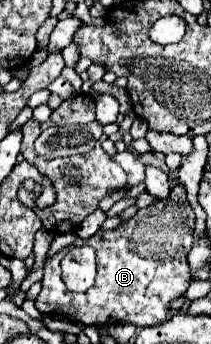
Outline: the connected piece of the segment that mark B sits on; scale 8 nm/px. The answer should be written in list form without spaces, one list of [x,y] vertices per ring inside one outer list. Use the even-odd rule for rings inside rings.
[[[175,186],[165,200],[141,208],[133,218],[125,220],[113,230],[97,230],[91,238],[77,238],[71,246],[59,250],[45,262],[45,276],[41,294],[35,306],[43,314],[69,316],[87,326],[109,326],[131,322],[137,328],[157,326],[167,320],[169,304],[181,298],[191,282],[187,252],[193,244],[195,214],[187,202],[183,186]],[[73,246],[93,246],[97,252],[97,278],[85,292],[69,292],[61,280],[59,262]]]

